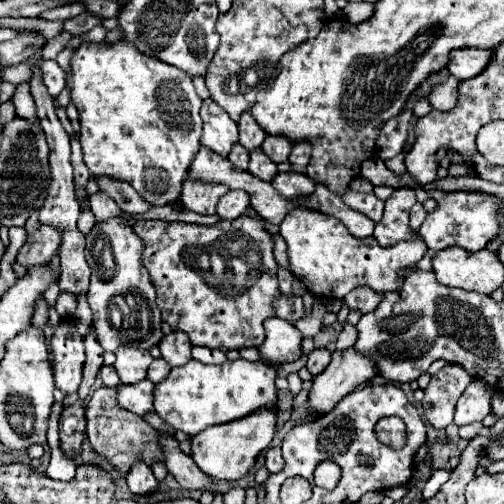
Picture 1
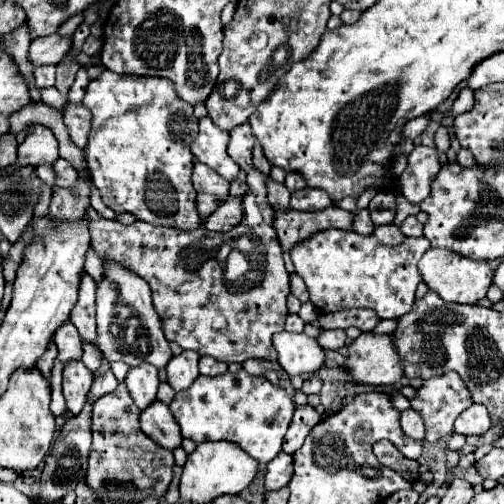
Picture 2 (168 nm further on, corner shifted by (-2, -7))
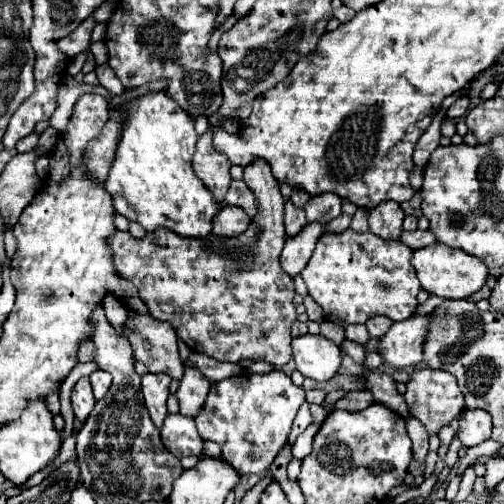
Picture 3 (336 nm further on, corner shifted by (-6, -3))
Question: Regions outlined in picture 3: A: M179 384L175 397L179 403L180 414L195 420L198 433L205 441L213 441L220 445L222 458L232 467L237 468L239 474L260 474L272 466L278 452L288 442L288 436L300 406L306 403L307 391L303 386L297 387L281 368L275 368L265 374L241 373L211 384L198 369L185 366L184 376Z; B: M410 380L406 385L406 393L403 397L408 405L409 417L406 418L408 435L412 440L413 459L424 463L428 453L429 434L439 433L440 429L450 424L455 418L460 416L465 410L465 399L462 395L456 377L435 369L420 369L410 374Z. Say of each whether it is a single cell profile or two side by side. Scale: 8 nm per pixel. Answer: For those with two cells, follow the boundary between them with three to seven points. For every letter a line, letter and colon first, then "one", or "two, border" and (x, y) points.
A: two, border (211, 384), (204, 406), (195, 419)
B: two, border (410, 416), (413, 416), (429, 433)

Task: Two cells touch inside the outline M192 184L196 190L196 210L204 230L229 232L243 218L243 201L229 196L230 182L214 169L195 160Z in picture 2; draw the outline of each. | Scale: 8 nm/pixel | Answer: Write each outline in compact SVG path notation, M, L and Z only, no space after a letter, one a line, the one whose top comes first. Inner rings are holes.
M195 160L191 179L197 193L196 210L204 222L228 199L230 182L198 160Z
M228 196L228 199L213 215L203 222L204 230L229 232L237 227L243 218L243 201L240 197Z

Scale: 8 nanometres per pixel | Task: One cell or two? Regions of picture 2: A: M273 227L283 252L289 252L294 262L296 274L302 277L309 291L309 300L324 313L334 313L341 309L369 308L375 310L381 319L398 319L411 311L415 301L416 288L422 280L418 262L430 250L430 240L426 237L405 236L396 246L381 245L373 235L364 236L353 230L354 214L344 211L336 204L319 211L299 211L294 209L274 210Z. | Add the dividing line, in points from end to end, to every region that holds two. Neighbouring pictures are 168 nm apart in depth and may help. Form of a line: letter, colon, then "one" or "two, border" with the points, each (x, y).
A: two, border (352, 230), (334, 227), (318, 230), (295, 244), (288, 251)

